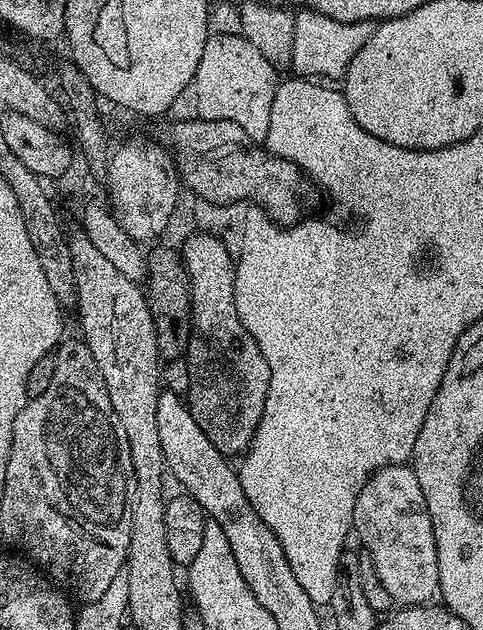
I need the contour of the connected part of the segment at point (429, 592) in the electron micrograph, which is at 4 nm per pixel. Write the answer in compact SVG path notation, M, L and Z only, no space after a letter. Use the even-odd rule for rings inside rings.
M384 464L371 475L357 496L353 530L359 535L362 549L373 560L377 576L394 603L404 607L417 606L436 597L439 588L437 544L433 536L433 524L429 520L425 492L421 492L421 484L417 484L417 476L410 465Z

